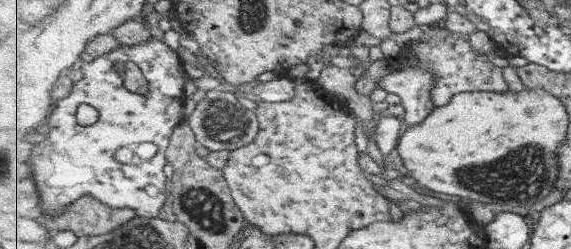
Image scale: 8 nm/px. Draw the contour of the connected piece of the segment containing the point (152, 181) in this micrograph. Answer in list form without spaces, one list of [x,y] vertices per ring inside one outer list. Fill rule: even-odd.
[[[150,37],[150,41],[140,45],[121,44],[116,51],[106,53],[94,61],[84,62],[80,69],[82,79],[73,83],[68,96],[55,101],[47,129],[39,135],[40,142],[34,147],[33,156],[30,156],[31,179],[38,188],[41,200],[41,207],[33,216],[32,224],[40,216],[61,216],[86,196],[102,201],[107,207],[134,209],[140,217],[158,218],[170,192],[168,177],[164,175],[164,167],[168,163],[166,149],[170,145],[174,129],[183,122],[184,85],[188,78],[183,61],[163,40]],[[125,61],[134,62],[142,71],[148,83],[148,93],[136,94],[124,87],[124,78],[122,72],[116,69],[116,63]],[[82,104],[90,104],[100,112],[100,118],[94,125],[83,126],[78,123],[77,109]]]

